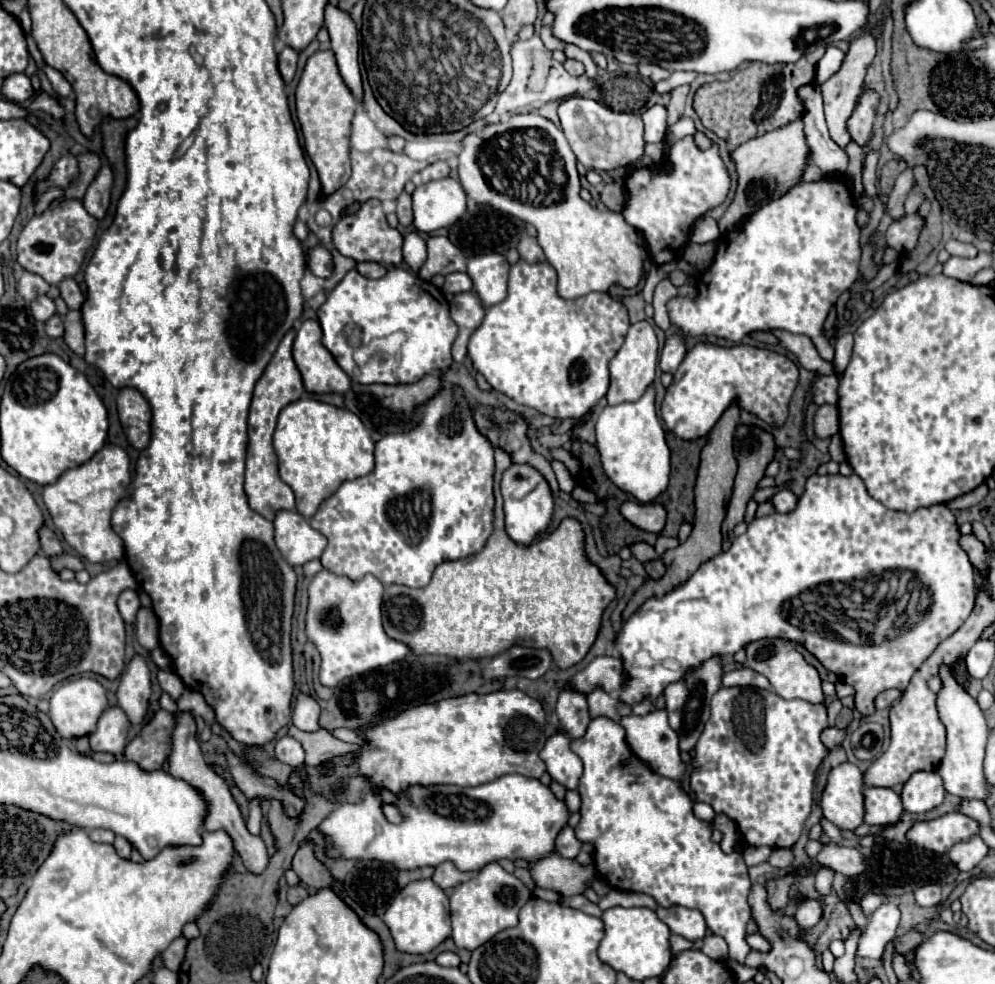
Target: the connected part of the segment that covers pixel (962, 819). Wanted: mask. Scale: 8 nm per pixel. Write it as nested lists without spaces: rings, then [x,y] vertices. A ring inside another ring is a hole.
[[[949,812],[935,820],[915,822],[907,830],[907,840],[935,854],[949,854],[955,842],[967,842],[971,834],[979,834],[979,822],[961,812]]]

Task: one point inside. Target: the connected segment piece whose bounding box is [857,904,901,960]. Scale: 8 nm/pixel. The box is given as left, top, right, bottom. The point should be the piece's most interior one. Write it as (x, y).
(884, 921)

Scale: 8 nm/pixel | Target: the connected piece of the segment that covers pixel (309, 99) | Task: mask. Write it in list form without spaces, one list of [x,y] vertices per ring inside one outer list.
[[[317,50],[305,64],[297,86],[297,118],[305,138],[305,150],[315,164],[325,194],[341,188],[351,176],[349,162],[349,128],[357,110],[357,98],[343,82],[333,50]]]

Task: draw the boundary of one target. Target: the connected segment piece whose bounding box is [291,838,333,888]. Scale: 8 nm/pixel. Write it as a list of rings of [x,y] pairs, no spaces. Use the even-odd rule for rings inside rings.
[[[309,838],[303,840],[299,850],[295,852],[291,868],[311,888],[329,888],[331,886],[329,878],[333,878],[333,876],[327,870],[327,866],[317,860],[317,856],[315,856],[315,844]]]

